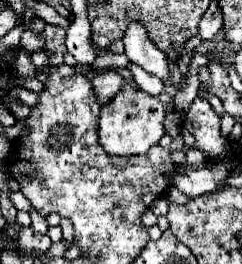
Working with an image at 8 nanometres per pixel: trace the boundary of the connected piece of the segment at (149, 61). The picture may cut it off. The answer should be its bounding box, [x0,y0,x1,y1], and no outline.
[124,22,168,78]

